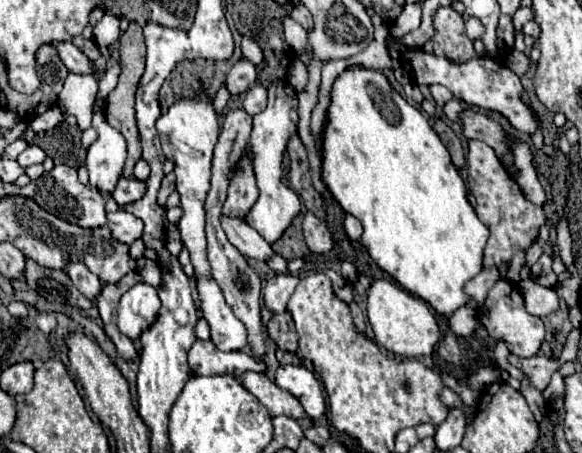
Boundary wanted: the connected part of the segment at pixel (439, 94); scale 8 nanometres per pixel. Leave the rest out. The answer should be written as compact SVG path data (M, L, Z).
M429 85L429 89L431 89L431 95L433 95L433 99L435 99L435 103L437 103L437 109L441 111L443 109L443 105L453 97L451 95L451 91L447 89L447 87L443 87L443 85Z

